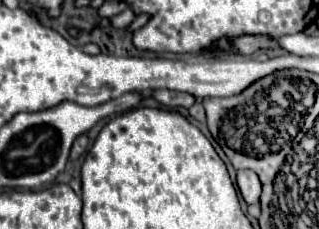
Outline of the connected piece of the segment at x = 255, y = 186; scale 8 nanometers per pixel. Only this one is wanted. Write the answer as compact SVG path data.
M237 171L237 185L239 185L239 191L241 191L245 203L251 205L251 203L259 201L261 183L259 183L257 173L253 173L253 171Z

